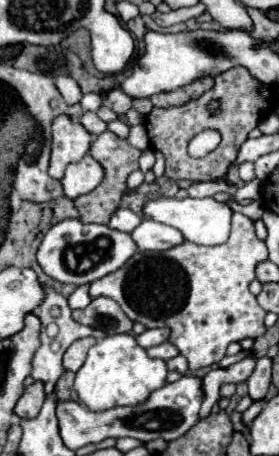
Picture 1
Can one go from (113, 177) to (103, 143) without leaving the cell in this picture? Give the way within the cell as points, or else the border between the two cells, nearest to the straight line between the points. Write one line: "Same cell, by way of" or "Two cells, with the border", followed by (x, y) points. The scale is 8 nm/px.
Same cell, by way of (112, 163)

